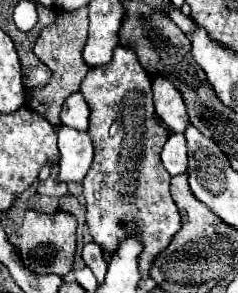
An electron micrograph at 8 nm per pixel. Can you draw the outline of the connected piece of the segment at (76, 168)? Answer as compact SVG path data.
M69 126L55 128L59 136L59 174L57 180L61 182L83 182L91 162L93 162L93 142L87 132L73 130Z

